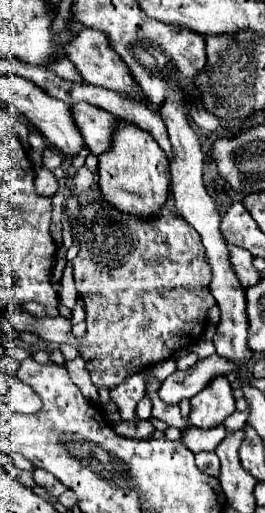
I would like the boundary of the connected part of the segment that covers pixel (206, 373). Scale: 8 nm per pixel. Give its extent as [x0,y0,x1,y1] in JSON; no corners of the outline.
[159,354,235,404]

